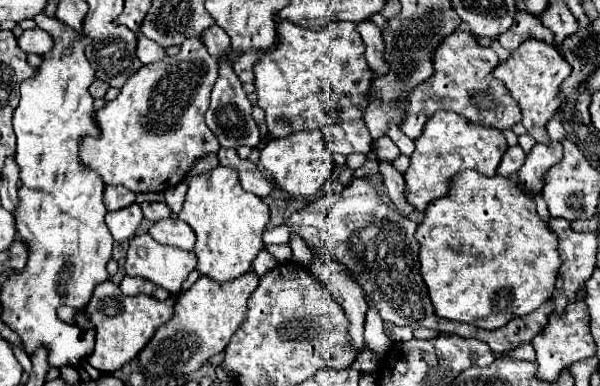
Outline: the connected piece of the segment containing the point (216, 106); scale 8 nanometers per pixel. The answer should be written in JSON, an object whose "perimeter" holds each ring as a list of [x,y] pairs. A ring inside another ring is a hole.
{"perimeter":[[[220,65],[220,77],[212,89],[212,101],[210,101],[210,109],[206,111],[206,123],[212,129],[212,133],[218,137],[222,147],[234,147],[234,149],[242,145],[256,147],[262,141],[258,125],[254,123],[252,117],[252,103],[248,101],[240,79],[228,65]]]}

